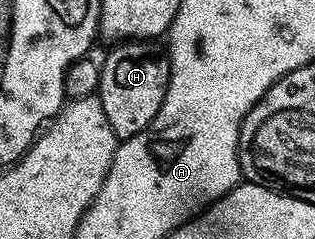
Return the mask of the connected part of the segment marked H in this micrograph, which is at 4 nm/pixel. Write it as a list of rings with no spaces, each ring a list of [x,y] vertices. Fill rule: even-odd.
[[[144,39],[122,41],[111,46],[114,48],[107,53],[106,60],[101,60],[96,94],[104,105],[104,114],[108,117],[108,125],[112,125],[112,133],[119,141],[136,137],[136,133],[148,129],[148,125],[154,120],[156,113],[160,113],[160,105],[164,101],[170,80],[170,69],[164,69],[164,67],[170,67],[170,60],[167,52],[163,48],[161,51],[157,47],[158,45],[157,42]]]

